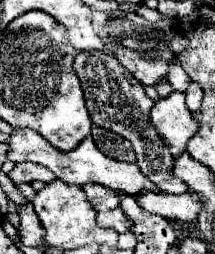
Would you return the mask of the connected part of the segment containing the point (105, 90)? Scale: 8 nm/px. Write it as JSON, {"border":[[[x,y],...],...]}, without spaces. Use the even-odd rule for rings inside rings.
{"border":[[[99,50],[79,52],[75,56],[73,68],[81,80],[81,88],[93,124],[105,130],[113,130],[123,138],[127,138],[135,148],[137,166],[161,192],[185,194],[189,186],[185,186],[185,182],[181,182],[171,174],[173,156],[165,146],[165,142],[161,140],[161,136],[157,134],[157,130],[153,130],[153,124],[149,122],[149,110],[153,106],[153,100],[145,94],[143,84],[137,82],[137,78],[133,78],[133,74],[129,74],[129,70],[125,70],[117,62],[117,58],[113,58],[113,54],[105,54]]]}

